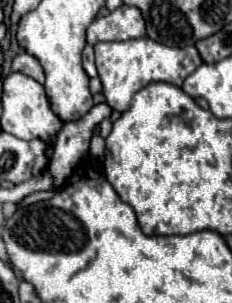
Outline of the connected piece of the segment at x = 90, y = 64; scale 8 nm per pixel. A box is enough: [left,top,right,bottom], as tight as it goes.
[83,45,97,77]

